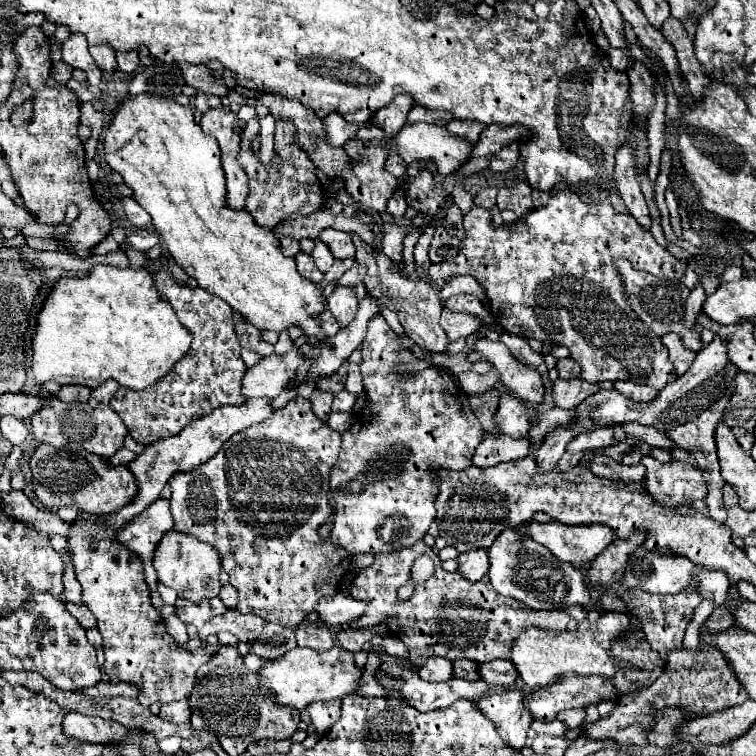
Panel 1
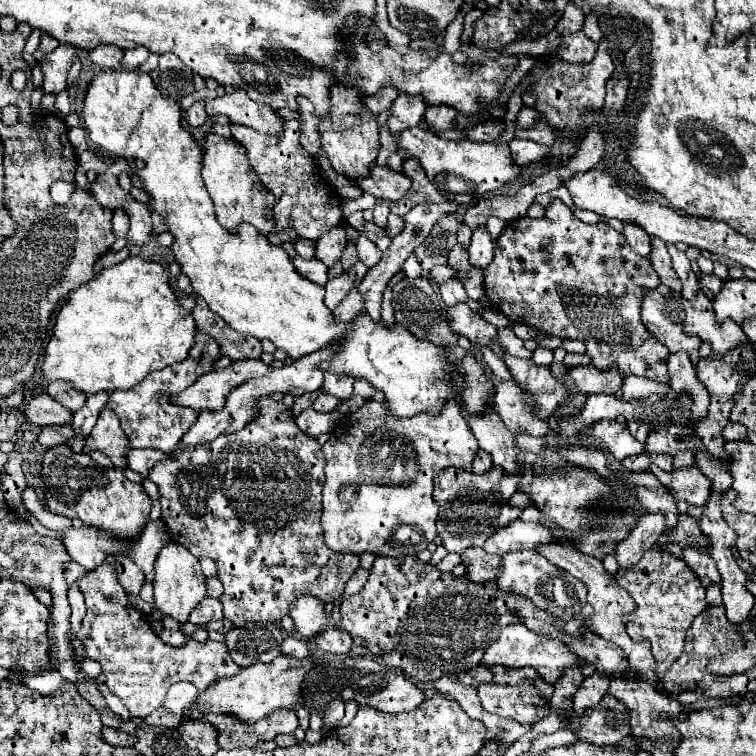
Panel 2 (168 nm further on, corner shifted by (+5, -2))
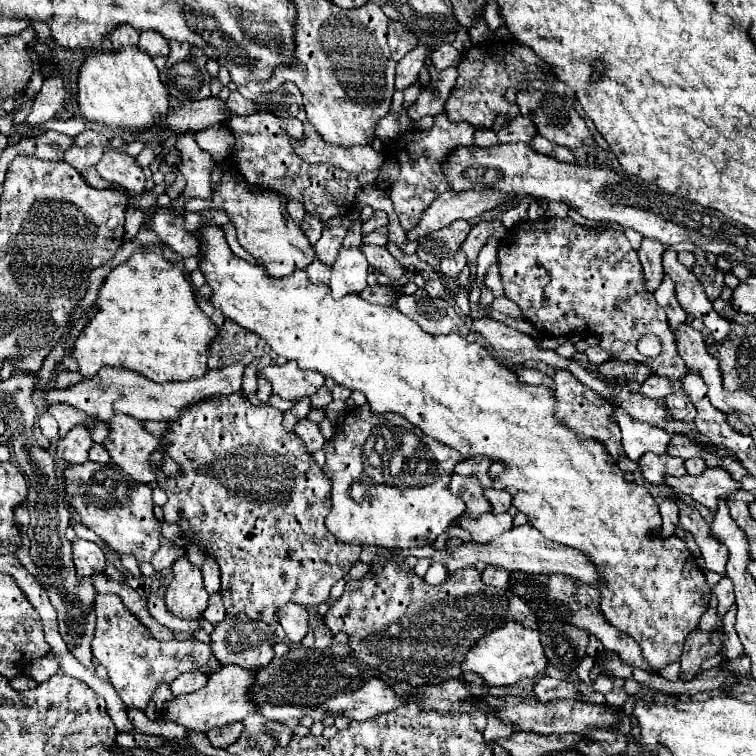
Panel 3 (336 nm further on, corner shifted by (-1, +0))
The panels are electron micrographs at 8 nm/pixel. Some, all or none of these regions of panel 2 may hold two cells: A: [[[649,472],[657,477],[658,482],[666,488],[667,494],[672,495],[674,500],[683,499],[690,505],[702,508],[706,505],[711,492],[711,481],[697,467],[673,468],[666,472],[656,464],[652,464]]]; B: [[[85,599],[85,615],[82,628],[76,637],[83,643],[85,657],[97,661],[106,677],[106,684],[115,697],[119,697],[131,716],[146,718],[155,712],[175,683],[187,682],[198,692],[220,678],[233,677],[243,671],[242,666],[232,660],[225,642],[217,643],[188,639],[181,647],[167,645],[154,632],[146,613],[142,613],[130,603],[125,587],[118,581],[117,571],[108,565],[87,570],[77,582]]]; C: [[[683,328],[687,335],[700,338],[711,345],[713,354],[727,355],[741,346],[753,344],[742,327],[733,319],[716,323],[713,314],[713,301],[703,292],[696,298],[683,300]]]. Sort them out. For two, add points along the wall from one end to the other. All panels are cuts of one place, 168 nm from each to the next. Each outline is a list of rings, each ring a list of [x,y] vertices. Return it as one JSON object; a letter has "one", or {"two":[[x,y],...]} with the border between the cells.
{"A":"one","B":"one","C":"one"}

